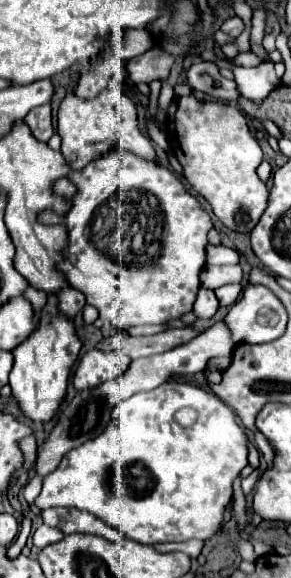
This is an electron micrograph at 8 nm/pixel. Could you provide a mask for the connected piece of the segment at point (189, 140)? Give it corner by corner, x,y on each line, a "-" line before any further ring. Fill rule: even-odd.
194,95
174,97
168,109
168,141
172,141
174,155
184,169
184,179
200,197
204,197
210,203
220,223
232,231
250,233
266,209
268,189
266,183
260,181
260,177
256,175
256,169
262,163
262,149
250,135
242,111
230,103
220,103
220,101
204,103
198,101

